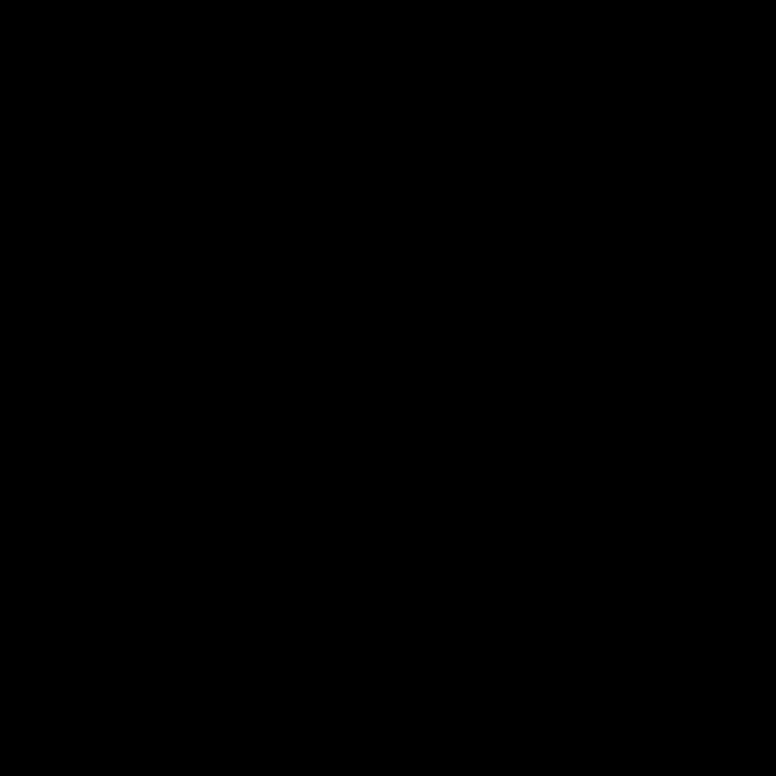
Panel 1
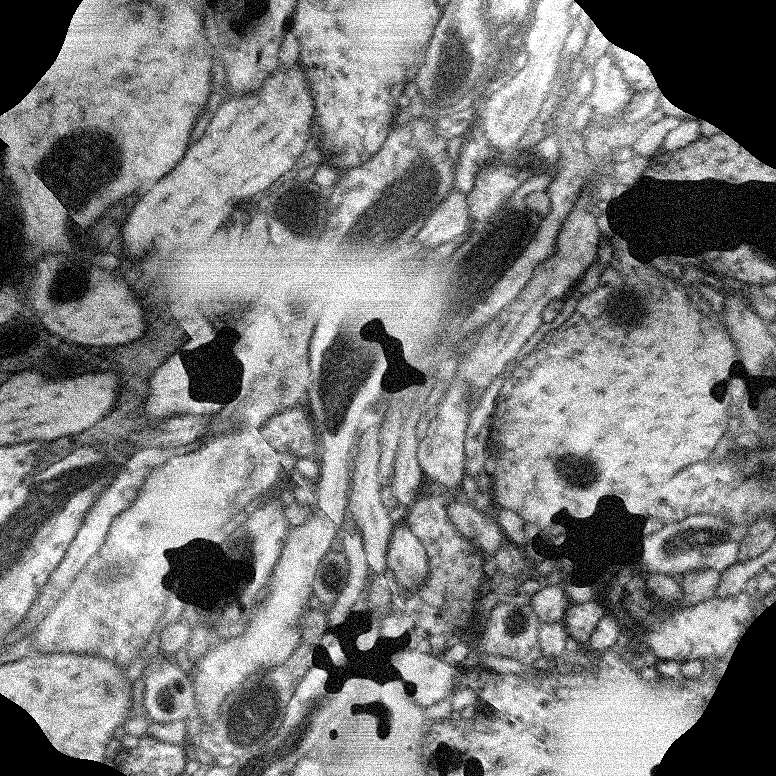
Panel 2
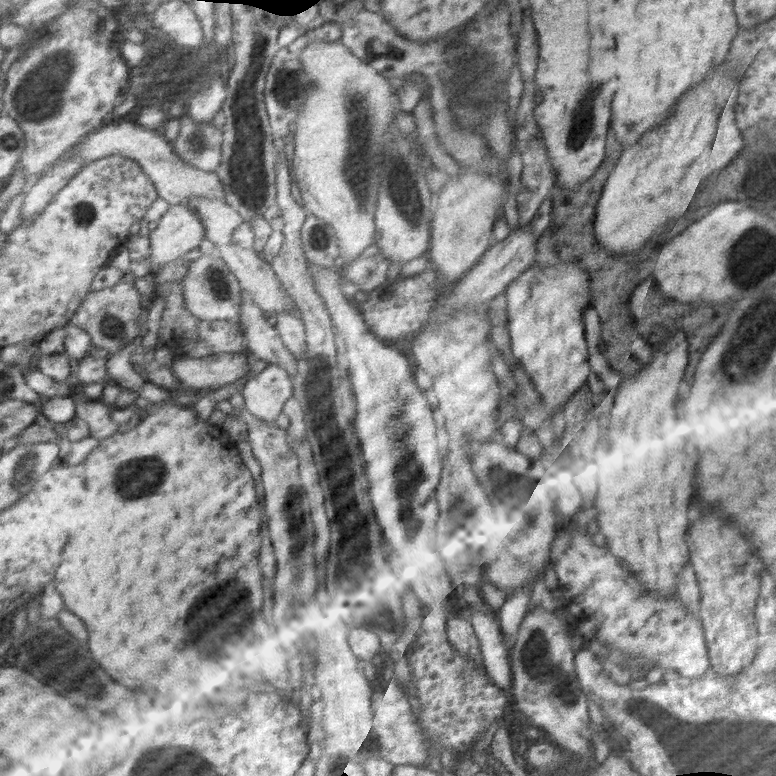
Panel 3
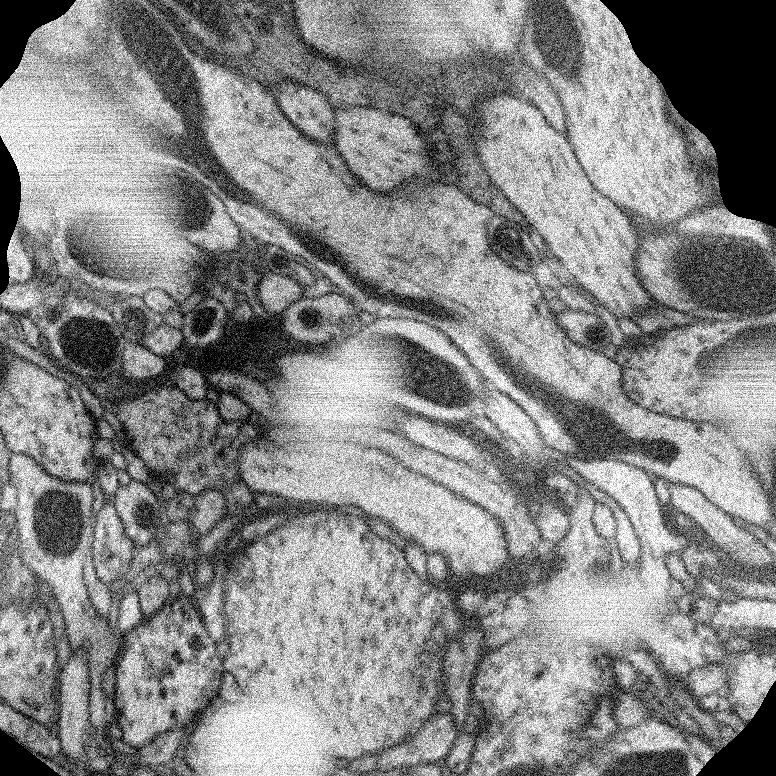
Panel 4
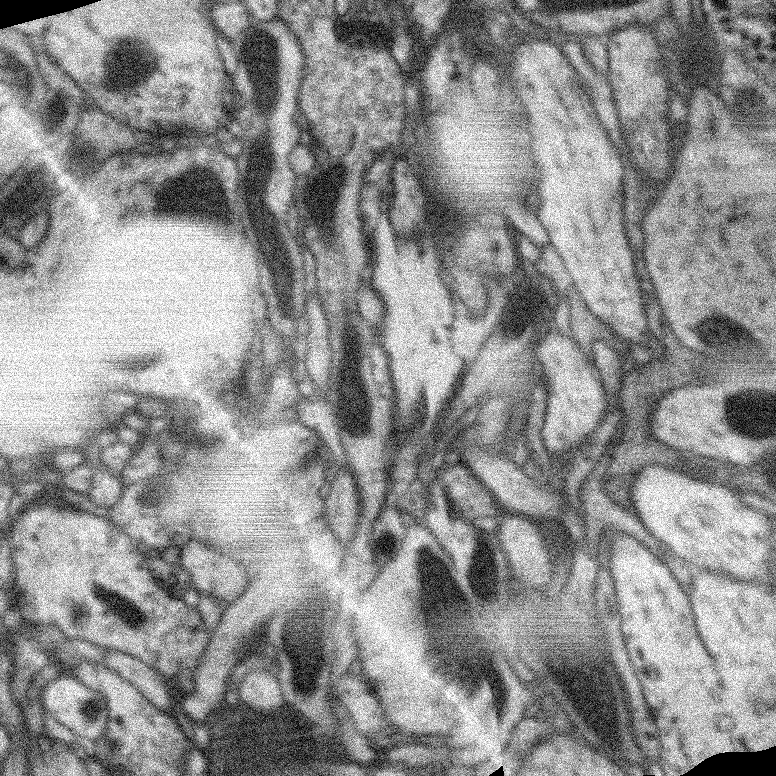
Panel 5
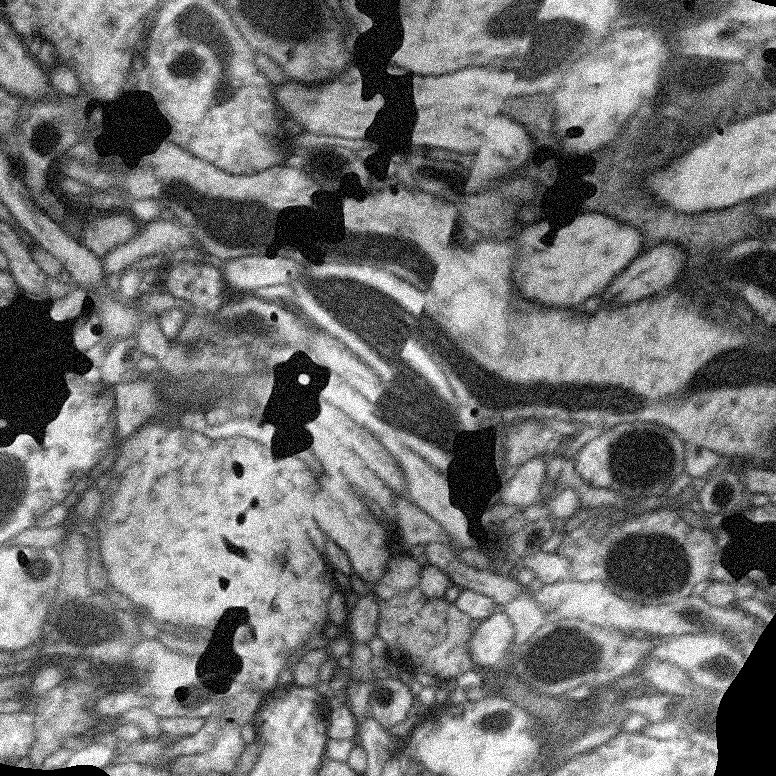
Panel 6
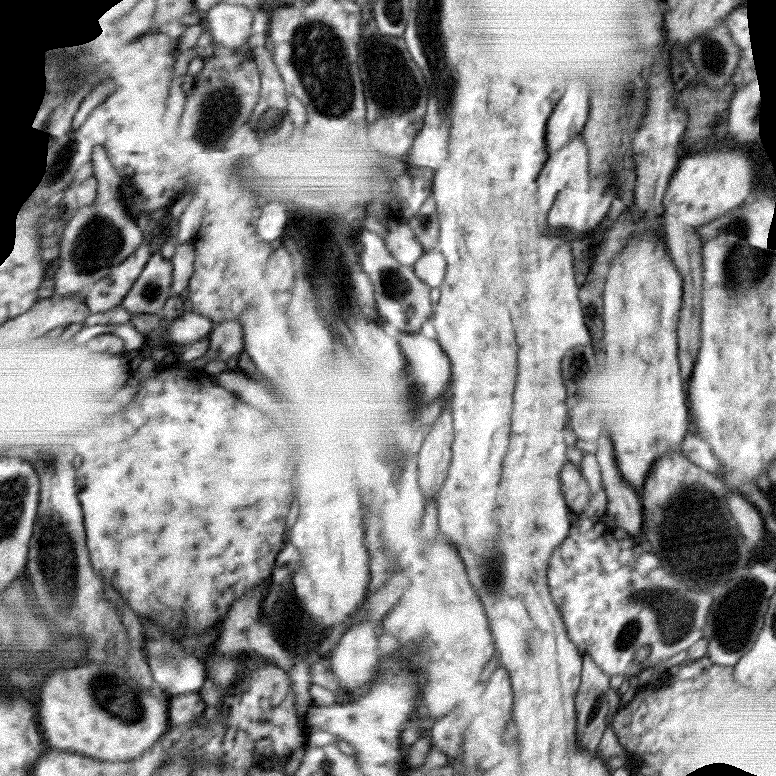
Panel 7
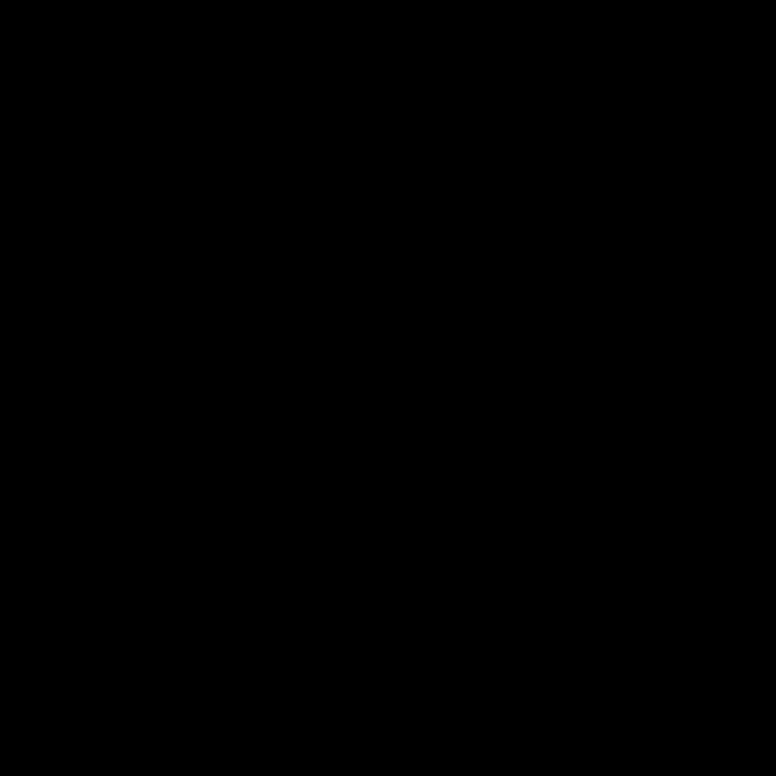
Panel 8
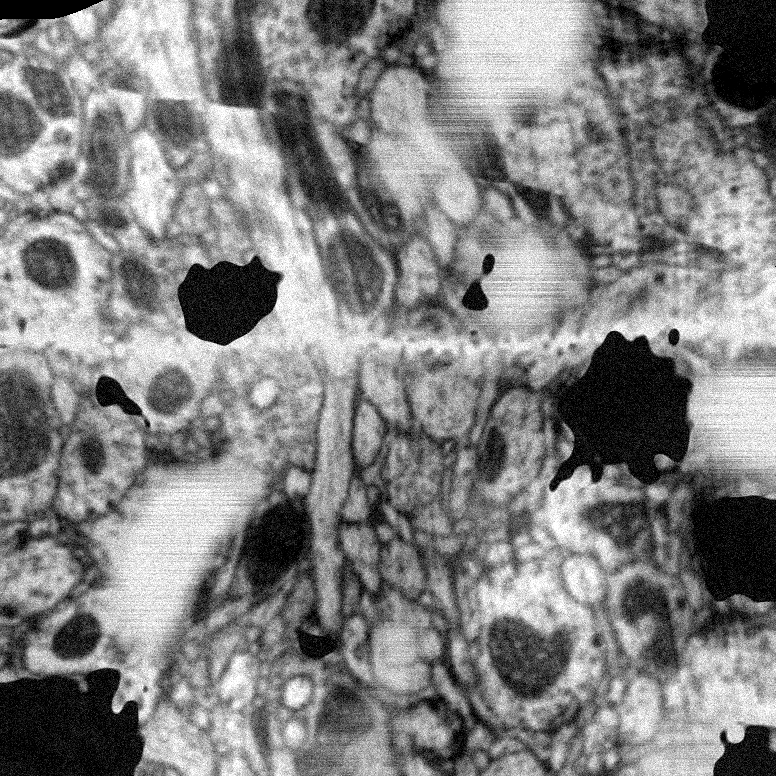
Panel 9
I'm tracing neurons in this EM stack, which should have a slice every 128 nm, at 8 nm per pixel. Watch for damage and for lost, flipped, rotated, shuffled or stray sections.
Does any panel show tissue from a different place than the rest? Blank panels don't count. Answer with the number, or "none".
9

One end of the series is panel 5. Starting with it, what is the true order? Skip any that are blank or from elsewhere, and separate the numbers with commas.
5, 3, 2, 6, 4, 7

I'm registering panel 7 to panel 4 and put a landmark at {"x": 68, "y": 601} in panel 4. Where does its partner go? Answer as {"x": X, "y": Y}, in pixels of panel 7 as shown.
{"x": 52, "y": 297}

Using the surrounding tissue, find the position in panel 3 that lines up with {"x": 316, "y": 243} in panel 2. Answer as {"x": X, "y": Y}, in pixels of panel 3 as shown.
{"x": 495, "y": 490}

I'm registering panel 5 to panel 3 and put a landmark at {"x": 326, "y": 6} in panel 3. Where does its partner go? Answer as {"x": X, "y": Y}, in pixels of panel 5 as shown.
{"x": 440, "y": 753}

